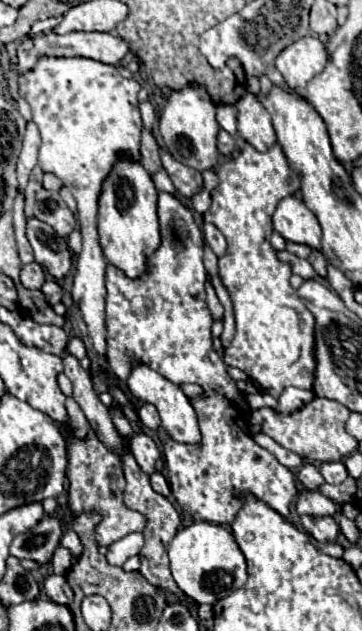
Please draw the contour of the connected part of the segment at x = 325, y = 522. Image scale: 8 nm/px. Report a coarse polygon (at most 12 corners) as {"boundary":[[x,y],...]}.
{"boundary":[[302,516],[302,526],[318,542],[340,532],[332,516]]}

